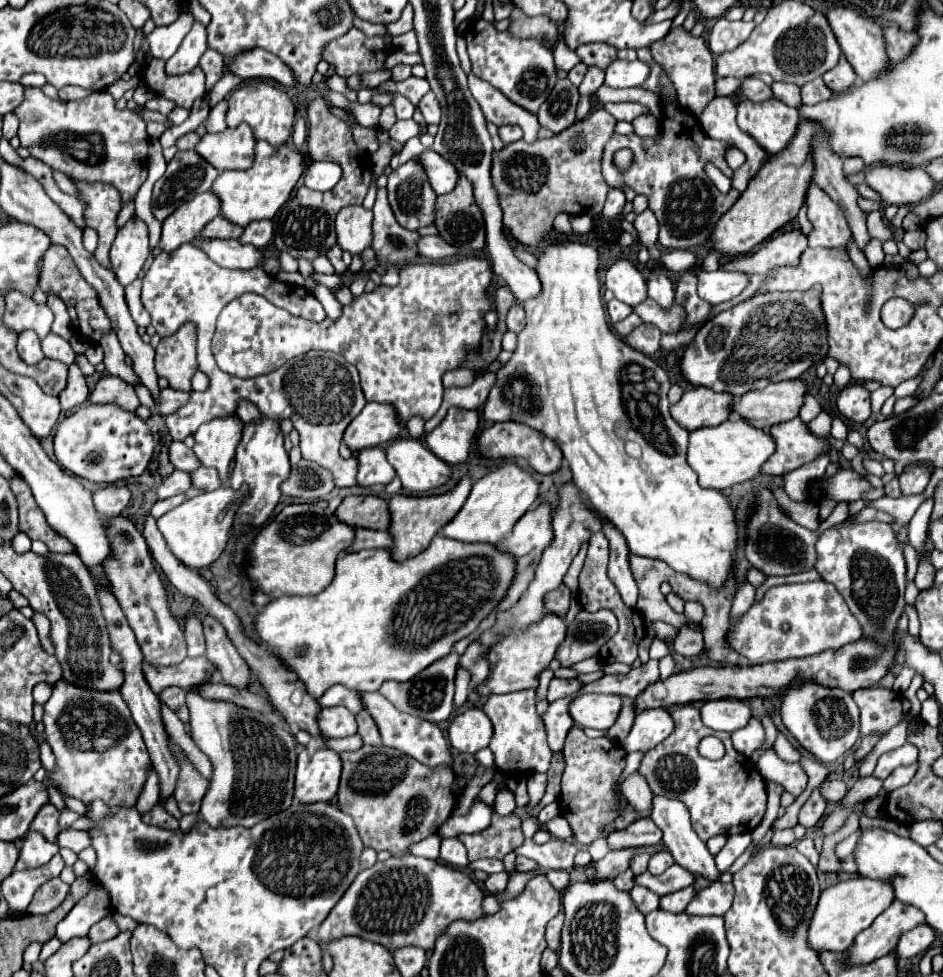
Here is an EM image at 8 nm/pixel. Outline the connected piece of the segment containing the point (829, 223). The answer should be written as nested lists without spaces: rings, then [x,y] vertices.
[[[813,180],[809,182],[805,194],[805,206],[809,212],[809,220],[813,222],[813,232],[809,234],[809,246],[845,248],[851,238],[851,230],[847,226],[843,210]]]

